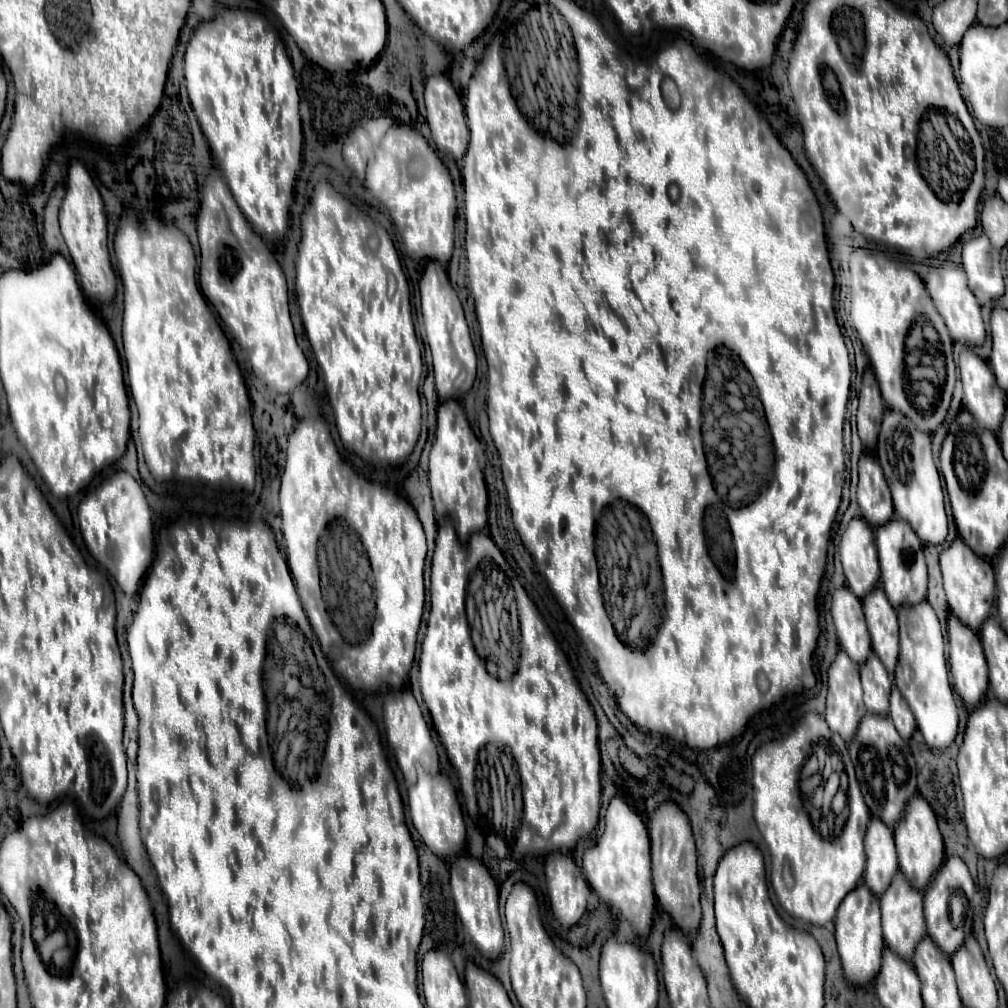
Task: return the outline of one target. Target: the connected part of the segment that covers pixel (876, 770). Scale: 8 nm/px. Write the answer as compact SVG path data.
M867 713L865 721L861 721L853 741L849 743L849 751L857 769L857 781L863 799L871 809L871 815L893 827L901 817L903 805L917 793L915 759L907 747L907 741L897 733L889 717L873 717L873 713Z

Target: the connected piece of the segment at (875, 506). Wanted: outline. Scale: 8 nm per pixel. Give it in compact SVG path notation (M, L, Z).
M863 451L859 459L857 501L861 505L863 519L873 527L881 527L893 517L893 499L889 497L889 485L885 485L881 465L877 465L877 459L869 451Z

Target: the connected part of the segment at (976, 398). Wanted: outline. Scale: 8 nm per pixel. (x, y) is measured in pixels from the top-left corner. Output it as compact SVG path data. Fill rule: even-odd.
M971 349L959 355L959 369L963 381L963 405L973 413L981 427L999 431L1005 413L1005 391L997 385L989 363Z

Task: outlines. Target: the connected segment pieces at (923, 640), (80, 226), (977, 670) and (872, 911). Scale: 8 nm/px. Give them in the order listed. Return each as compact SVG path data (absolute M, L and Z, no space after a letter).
M921 601L921 605L905 605L905 609L897 609L899 615L899 663L895 667L895 685L909 703L917 727L923 733L923 739L933 749L945 749L953 743L957 735L957 703L955 693L949 681L949 669L945 659L945 641L943 631L933 613L929 601Z
M79 161L71 163L67 171L67 191L65 191L63 205L59 209L59 223L61 223L61 233L65 233L63 237L69 247L83 293L89 299L109 301L115 295L115 277L113 277L113 267L111 267L109 247L107 247L105 207L99 189L95 187L85 165Z
M949 615L949 645L953 685L967 703L967 707L973 707L983 699L989 687L981 639L977 633L973 633L973 629L961 625L957 617Z
M861 883L857 889L847 893L841 901L835 917L835 939L839 957L843 963L845 979L857 987L869 983L881 967L881 951L883 951L883 937L881 937L881 915L879 915L879 897L873 897L871 889Z

